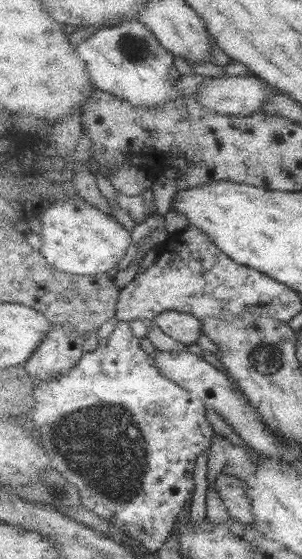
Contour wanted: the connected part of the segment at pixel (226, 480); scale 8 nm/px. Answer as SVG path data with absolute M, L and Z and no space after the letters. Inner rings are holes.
M220 472L215 481L215 488L227 508L230 518L245 525L254 525L255 514L253 514L251 498L249 498L247 486L241 478Z

